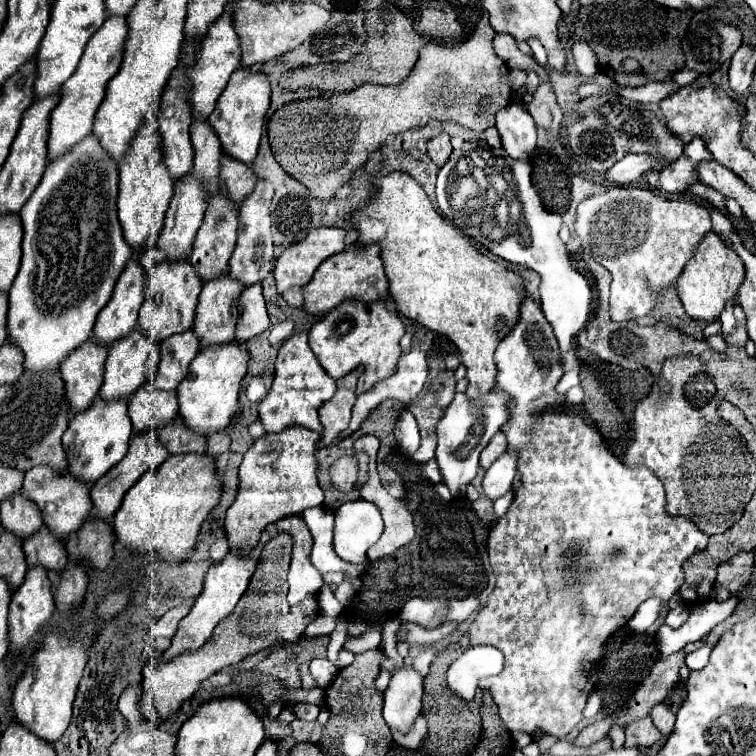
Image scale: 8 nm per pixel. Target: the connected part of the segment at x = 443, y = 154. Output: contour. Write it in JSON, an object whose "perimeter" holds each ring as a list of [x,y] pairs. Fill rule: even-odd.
{"perimeter":[[[440,133],[440,135],[432,137],[432,139],[428,139],[426,147],[428,147],[428,155],[430,155],[430,159],[432,159],[438,167],[442,167],[442,165],[448,161],[450,153],[452,153],[450,135],[448,135],[448,133]]]}

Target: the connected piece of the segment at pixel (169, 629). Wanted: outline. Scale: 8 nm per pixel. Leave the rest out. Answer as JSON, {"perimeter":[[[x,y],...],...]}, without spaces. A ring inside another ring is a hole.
{"perimeter":[[[184,603],[184,605],[178,605],[170,611],[166,611],[150,629],[152,637],[158,639],[158,637],[174,637],[176,629],[178,629],[178,621],[190,611],[190,603]]]}

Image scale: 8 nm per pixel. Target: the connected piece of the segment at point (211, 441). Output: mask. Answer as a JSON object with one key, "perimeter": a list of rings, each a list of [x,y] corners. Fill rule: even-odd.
{"perimeter":[[[222,431],[220,435],[210,435],[206,437],[208,441],[208,449],[206,449],[206,455],[210,455],[212,459],[218,459],[222,453],[226,453],[230,449],[230,437]]]}

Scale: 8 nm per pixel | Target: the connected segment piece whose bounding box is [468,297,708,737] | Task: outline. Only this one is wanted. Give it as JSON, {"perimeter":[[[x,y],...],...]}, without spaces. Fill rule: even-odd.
{"perimeter":[[[526,297],[520,305],[520,319],[516,323],[516,327],[512,329],[510,335],[506,335],[494,353],[494,361],[498,367],[498,375],[496,375],[496,385],[502,391],[508,391],[508,395],[512,395],[512,423],[508,423],[508,427],[502,427],[502,431],[506,433],[508,445],[516,447],[520,451],[520,463],[518,463],[518,471],[522,475],[522,487],[516,491],[516,497],[510,505],[510,509],[506,511],[506,515],[502,515],[494,525],[492,531],[488,535],[488,553],[490,553],[490,565],[492,571],[496,575],[496,587],[490,593],[484,609],[476,615],[474,623],[468,627],[468,635],[472,645],[494,645],[498,647],[504,657],[506,657],[506,665],[504,671],[496,677],[488,677],[480,681],[480,689],[490,691],[494,703],[500,709],[500,717],[504,721],[504,725],[510,731],[526,731],[526,733],[534,733],[536,729],[554,735],[554,737],[564,737],[568,735],[580,721],[582,721],[582,709],[586,705],[586,697],[588,693],[594,689],[596,681],[598,681],[598,671],[596,671],[596,663],[600,661],[602,653],[604,653],[604,643],[606,639],[620,627],[624,627],[628,623],[628,619],[636,613],[638,605],[650,597],[660,597],[662,599],[662,609],[659,617],[665,619],[668,611],[670,597],[674,593],[678,593],[680,585],[684,583],[684,573],[682,573],[682,563],[688,561],[694,553],[700,553],[708,547],[708,535],[704,535],[698,525],[694,521],[690,521],[688,517],[672,517],[670,513],[666,513],[666,493],[664,487],[660,483],[660,479],[648,469],[648,467],[626,467],[624,463],[620,463],[604,445],[602,437],[598,435],[598,431],[590,425],[584,423],[584,419],[576,417],[576,415],[568,415],[564,411],[558,409],[558,405],[564,403],[564,397],[556,395],[554,387],[562,377],[562,367],[560,367],[560,351],[558,351],[558,343],[556,337],[552,333],[550,323],[546,321],[542,309],[538,303],[534,303],[530,297]]]}

